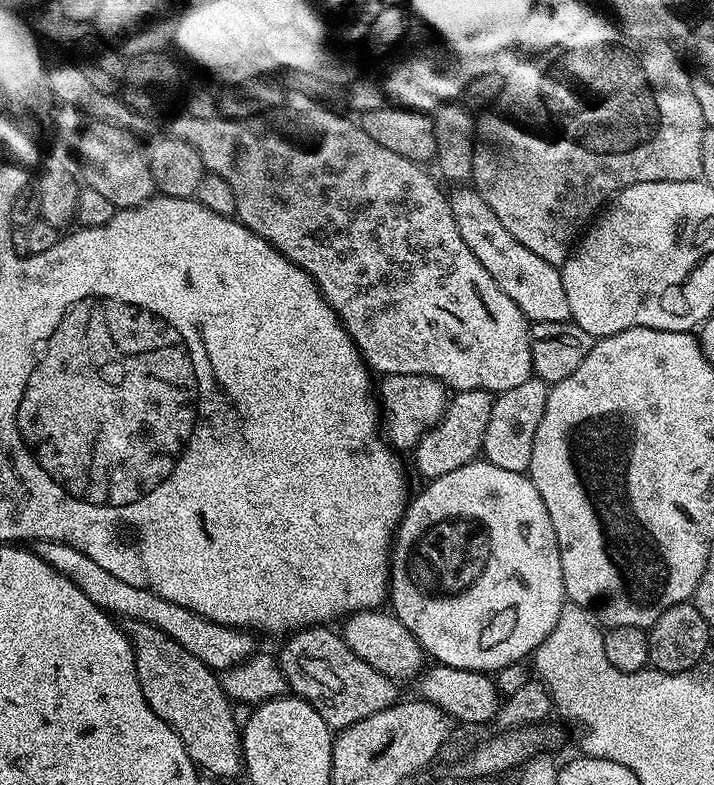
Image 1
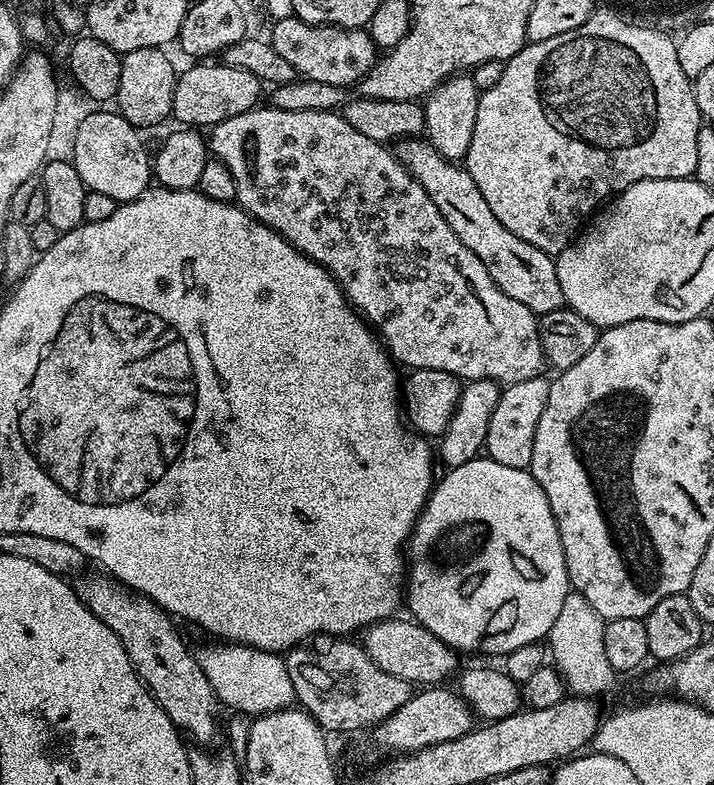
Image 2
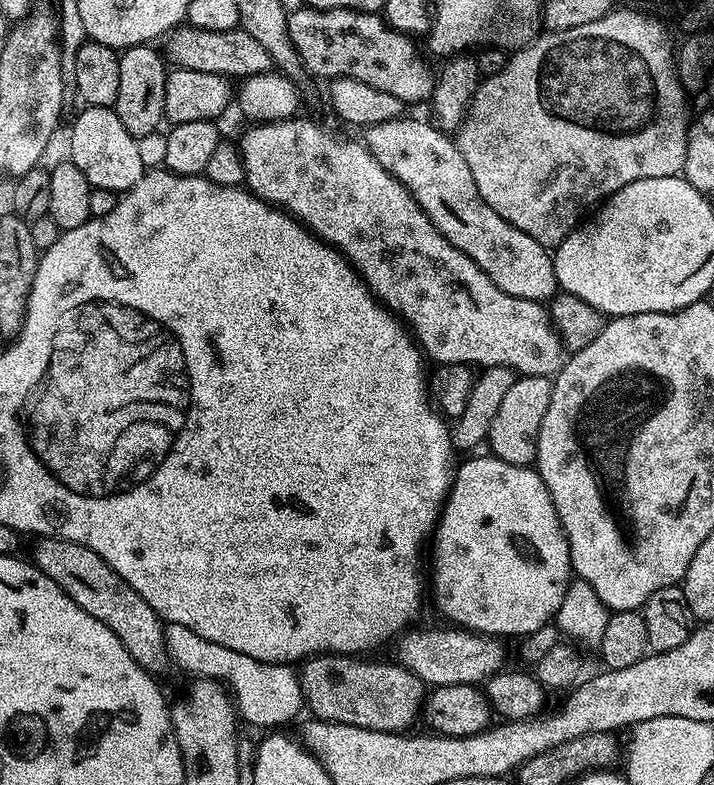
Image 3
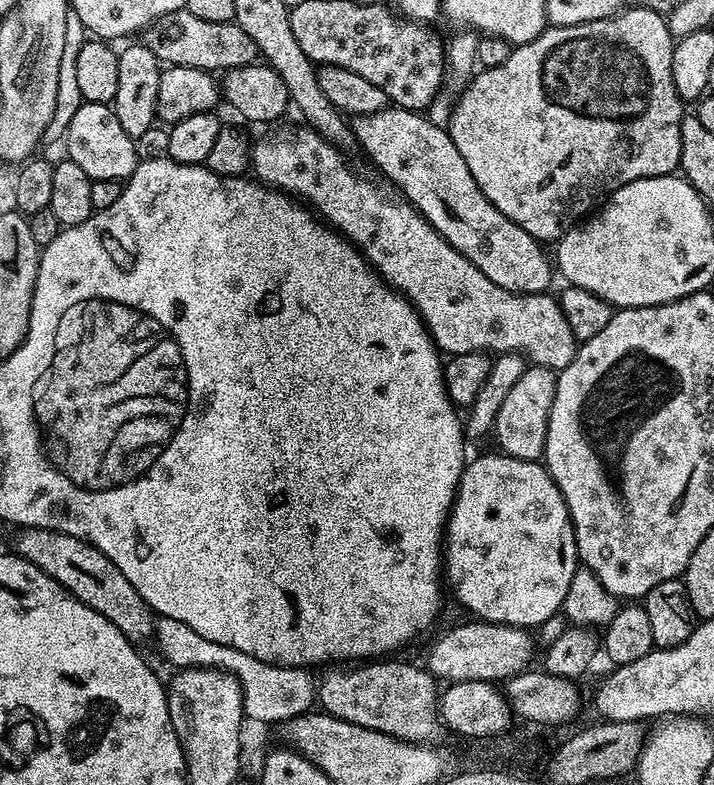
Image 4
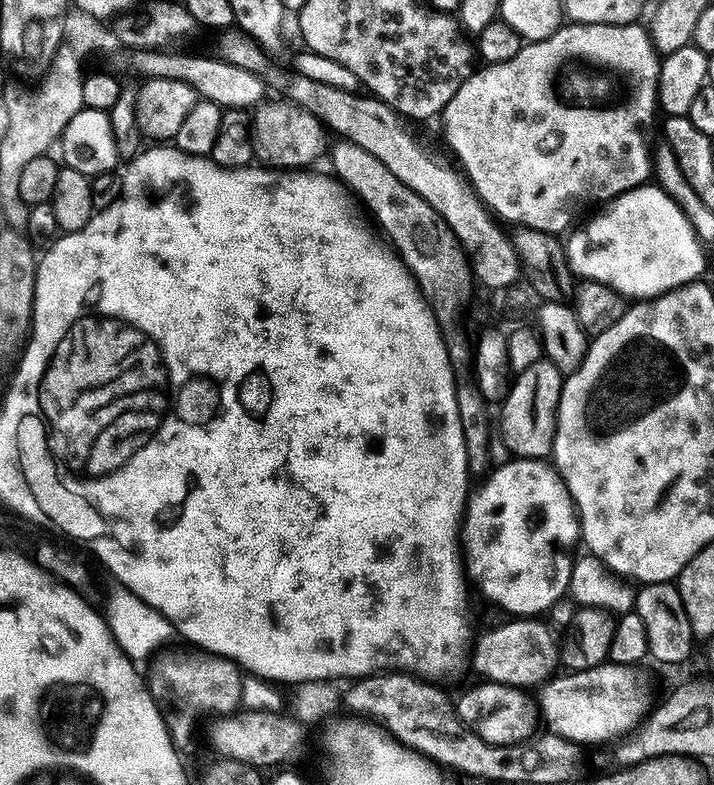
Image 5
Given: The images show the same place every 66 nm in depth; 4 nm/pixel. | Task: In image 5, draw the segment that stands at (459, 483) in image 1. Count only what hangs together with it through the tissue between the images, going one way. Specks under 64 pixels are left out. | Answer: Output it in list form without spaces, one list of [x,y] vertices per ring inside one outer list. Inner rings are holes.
[[[519,458],[509,459],[509,464],[504,464],[501,468],[493,467],[487,473],[488,481],[471,489],[468,503],[464,509],[464,519],[462,521],[462,559],[466,569],[466,576],[469,581],[489,600],[492,604],[497,604],[504,612],[512,612],[516,618],[536,618],[541,614],[547,613],[548,609],[553,608],[559,600],[565,599],[570,574],[572,573],[572,561],[574,551],[572,547],[578,544],[580,535],[580,517],[576,511],[575,504],[572,503],[572,496],[568,493],[568,488],[564,484],[559,472],[551,463],[544,460],[521,460]]]

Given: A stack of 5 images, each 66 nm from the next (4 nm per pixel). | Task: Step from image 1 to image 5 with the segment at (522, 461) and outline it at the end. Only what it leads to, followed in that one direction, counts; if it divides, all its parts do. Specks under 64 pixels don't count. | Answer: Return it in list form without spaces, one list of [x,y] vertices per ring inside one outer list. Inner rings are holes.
[[[542,358],[534,362],[534,366],[526,366],[515,377],[516,381],[511,381],[506,395],[503,397],[500,408],[500,436],[504,439],[506,447],[512,451],[513,457],[521,460],[544,460],[552,455],[552,443],[556,433],[556,415],[558,414],[558,402],[562,394],[565,373],[558,370],[547,358]]]

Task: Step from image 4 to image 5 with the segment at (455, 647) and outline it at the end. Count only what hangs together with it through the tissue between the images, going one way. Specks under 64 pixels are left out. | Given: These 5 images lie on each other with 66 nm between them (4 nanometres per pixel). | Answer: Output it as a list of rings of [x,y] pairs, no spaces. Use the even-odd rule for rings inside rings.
[[[512,618],[509,621],[481,634],[472,652],[472,668],[480,678],[493,684],[508,684],[521,690],[531,689],[531,684],[539,686],[557,671],[560,661],[557,637],[552,637],[553,629],[543,619]]]

